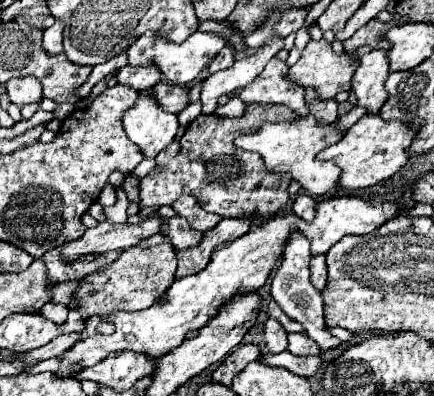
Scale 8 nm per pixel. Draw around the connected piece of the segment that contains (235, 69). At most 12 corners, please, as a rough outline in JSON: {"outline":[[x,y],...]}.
{"outline":[[269,39],[259,53],[209,75],[201,85],[203,113],[217,99],[251,83],[265,63],[283,49]]}

